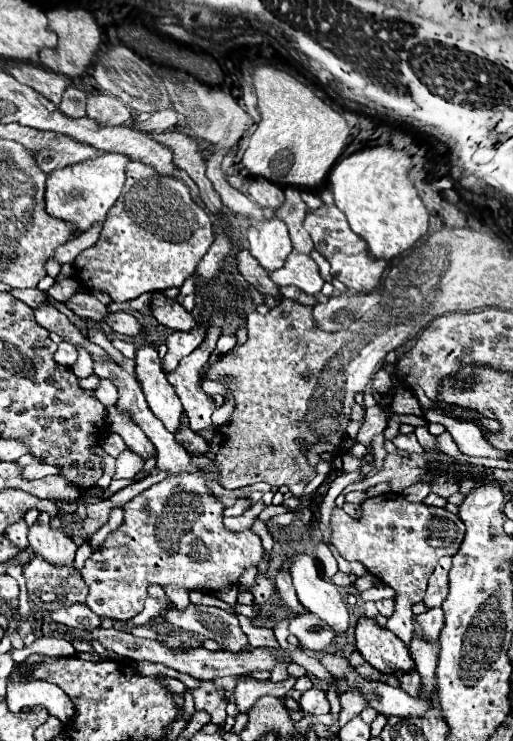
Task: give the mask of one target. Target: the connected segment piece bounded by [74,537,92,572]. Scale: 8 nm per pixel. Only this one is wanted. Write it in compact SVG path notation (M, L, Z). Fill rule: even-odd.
M90 537L85 539L85 543L78 547L74 559L74 567L79 572L83 568L85 561L91 556Z

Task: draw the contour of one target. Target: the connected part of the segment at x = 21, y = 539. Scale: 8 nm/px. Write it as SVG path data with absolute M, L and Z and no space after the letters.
M24 520L12 524L10 528L6 528L6 538L16 546L16 548L26 548L28 546L28 540L26 540L26 534L28 534L28 526Z

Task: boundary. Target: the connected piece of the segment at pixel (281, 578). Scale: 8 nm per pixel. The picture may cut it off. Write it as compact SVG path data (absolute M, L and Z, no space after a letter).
M280 570L276 574L276 588L278 588L278 596L282 600L282 604L292 612L292 614L304 614L306 608L302 608L302 604L298 604L298 596L294 592L294 584L292 584L292 576L290 572Z

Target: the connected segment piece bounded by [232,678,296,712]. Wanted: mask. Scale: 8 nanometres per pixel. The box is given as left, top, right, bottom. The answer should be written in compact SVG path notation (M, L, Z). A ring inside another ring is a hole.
M288 678L284 682L270 682L270 680L268 682L256 682L256 680L238 682L232 698L240 712L248 712L254 706L254 702L264 696L276 696L276 698L286 696L294 688L294 682L296 678Z

